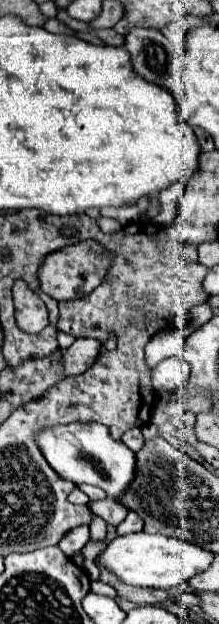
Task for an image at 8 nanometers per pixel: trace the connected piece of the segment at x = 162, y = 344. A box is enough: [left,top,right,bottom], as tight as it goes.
[146,326,196,368]

